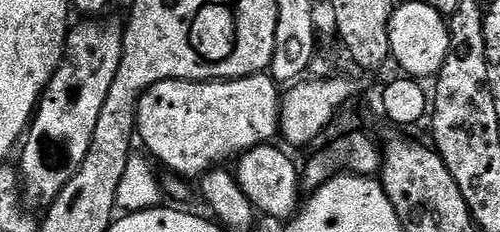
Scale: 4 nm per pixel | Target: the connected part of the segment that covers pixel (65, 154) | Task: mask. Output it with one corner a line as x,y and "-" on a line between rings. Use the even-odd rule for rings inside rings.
101,21
77,22
81,23
68,28
61,63
42,91
19,147
19,178
23,184
23,199
33,209
48,208
83,165
83,157
87,157
87,149
91,149
95,121
99,121
99,113
103,113
103,101
107,101
115,73
119,73
119,61
123,53
122,28
97,23

